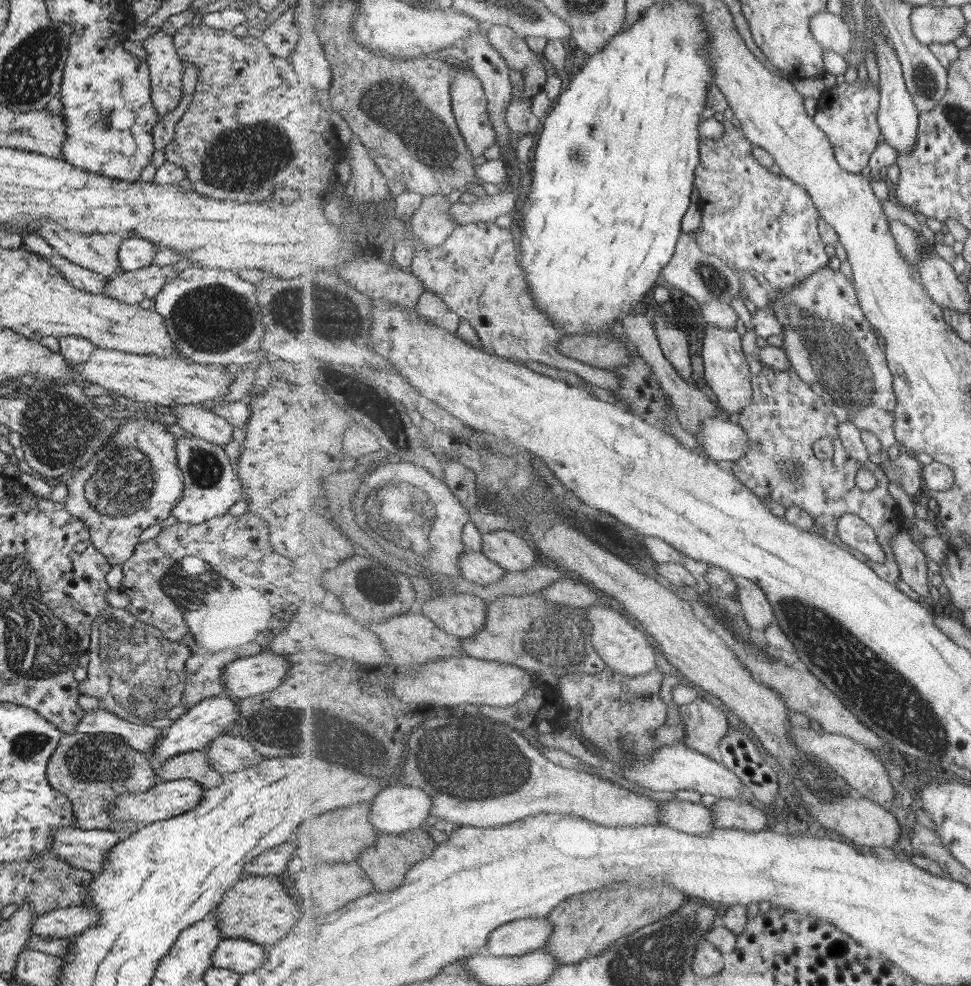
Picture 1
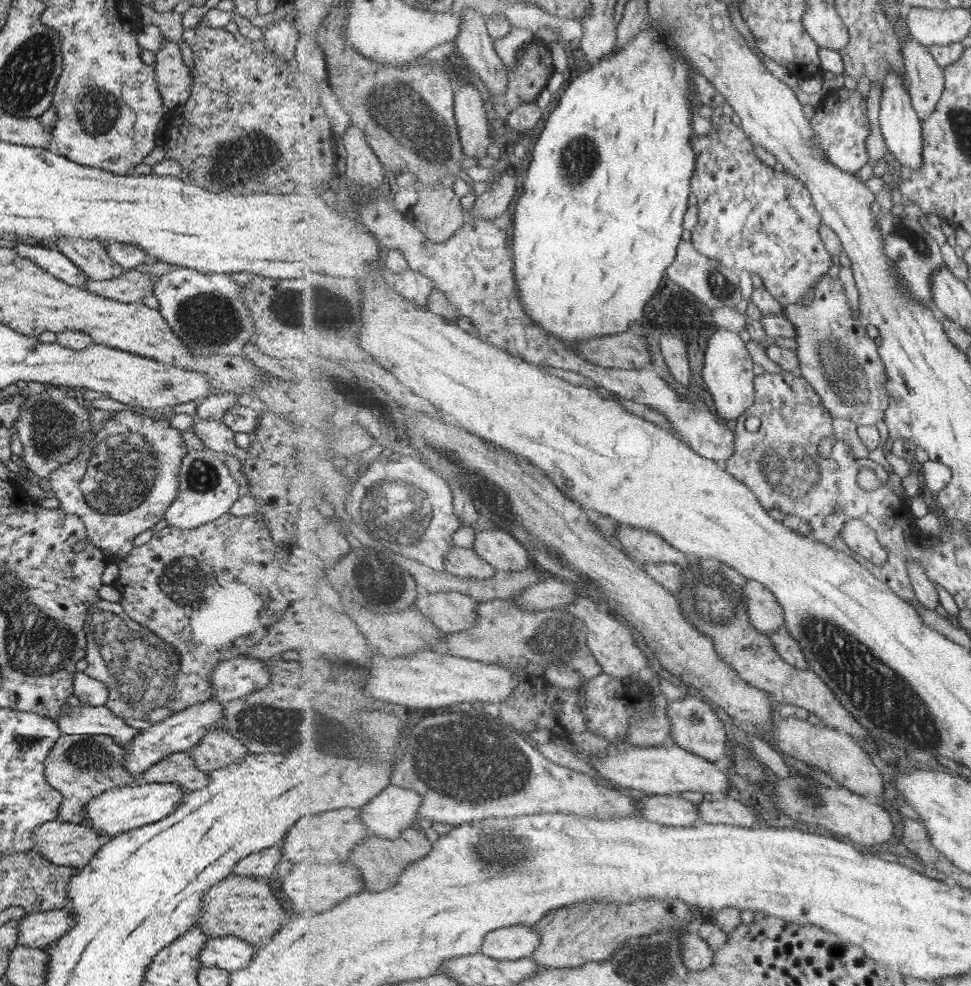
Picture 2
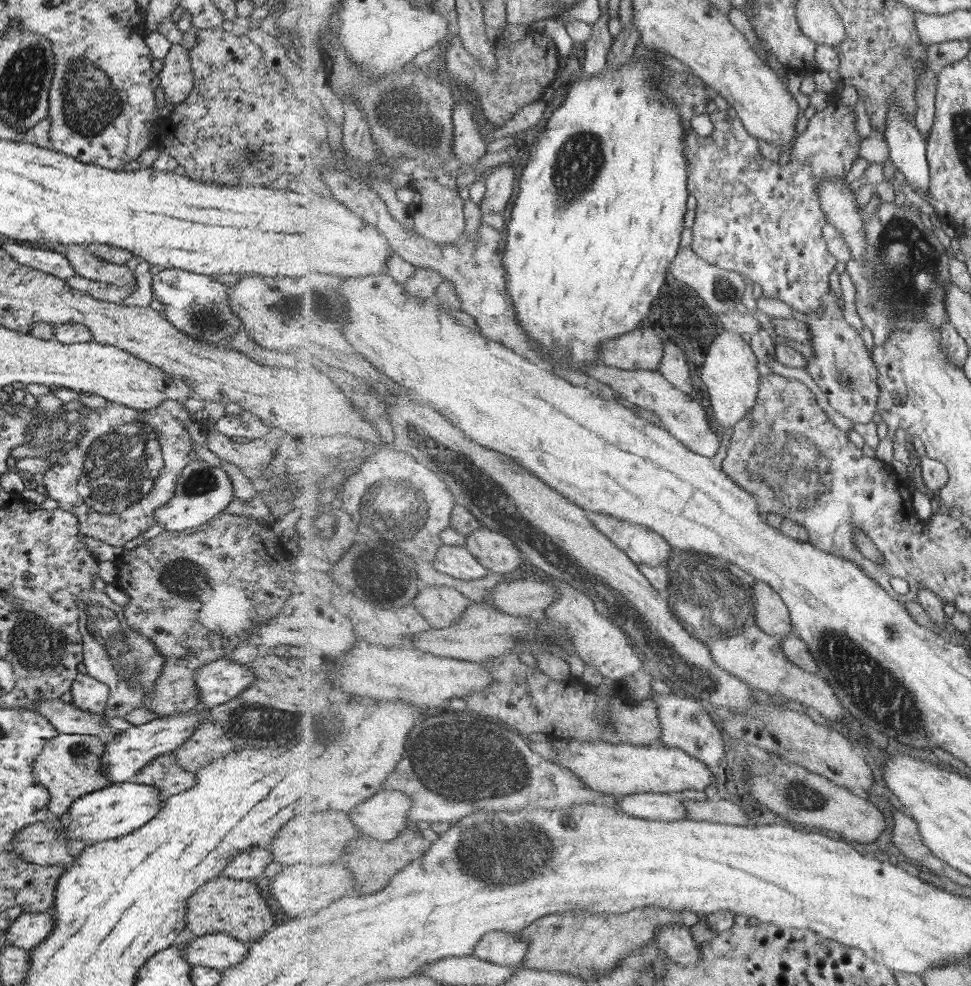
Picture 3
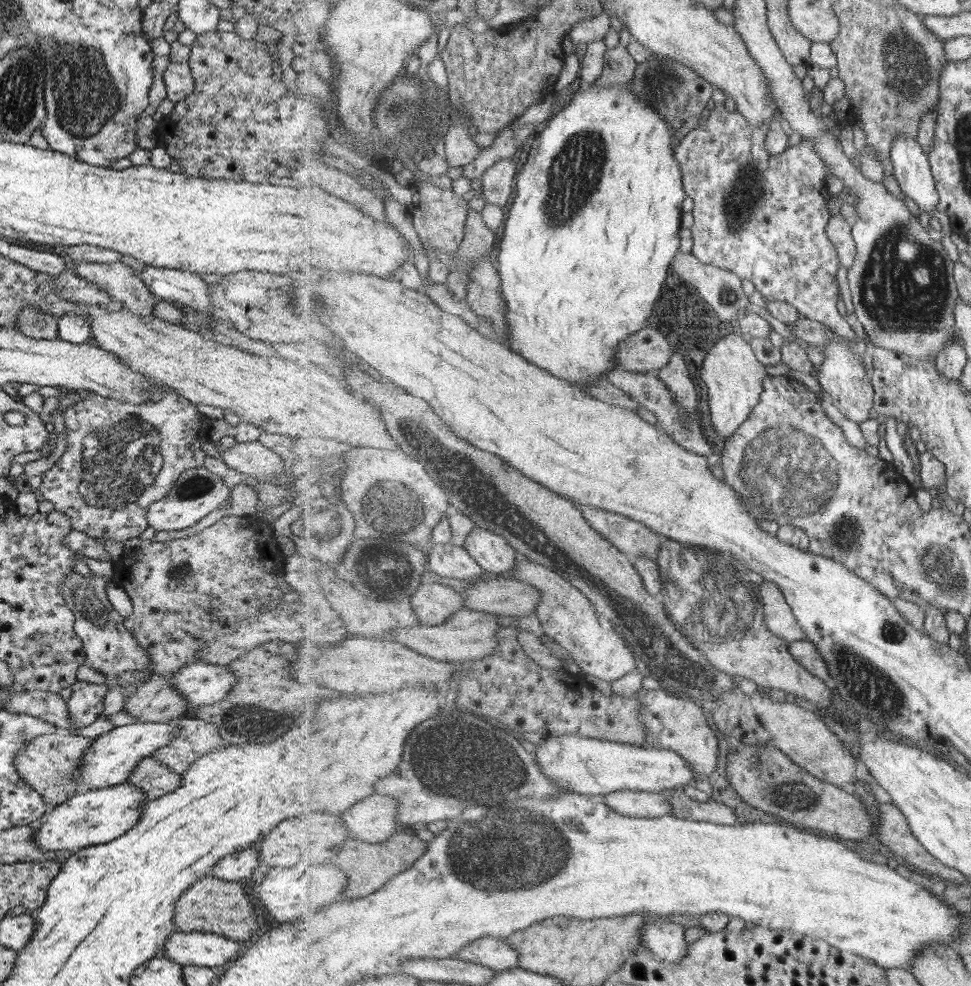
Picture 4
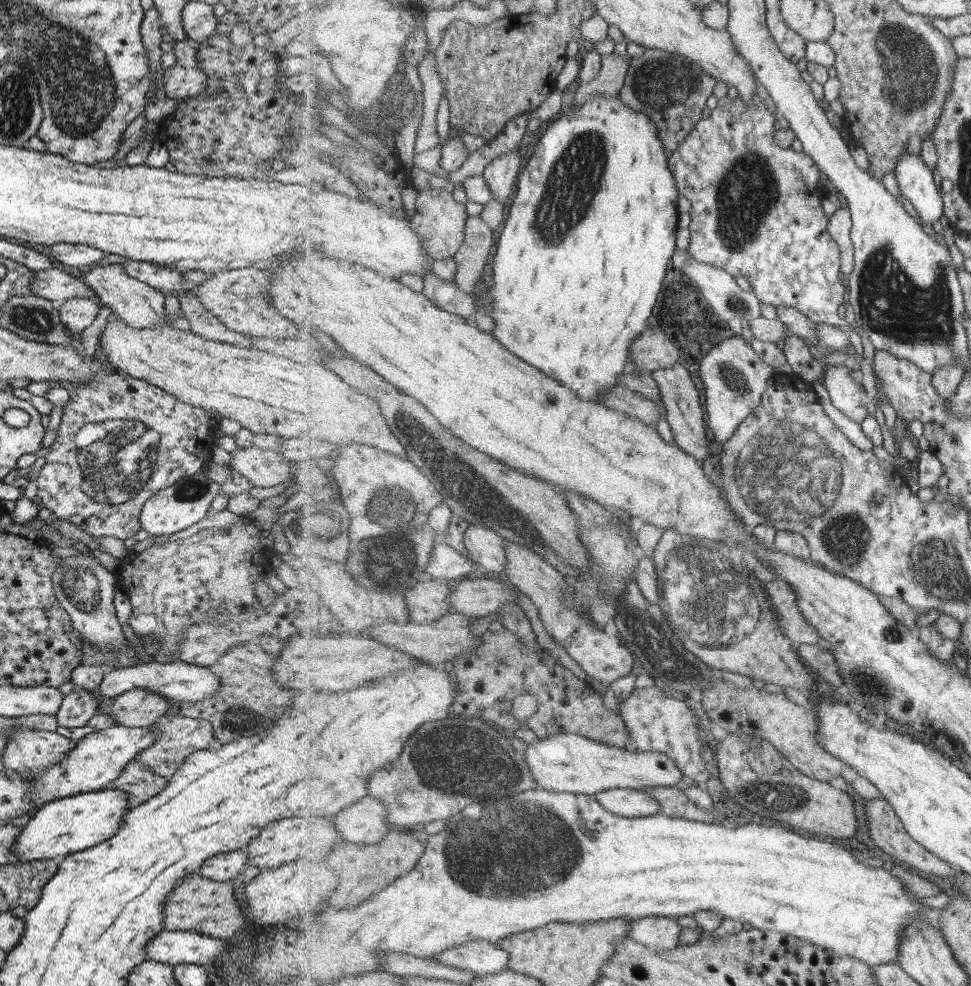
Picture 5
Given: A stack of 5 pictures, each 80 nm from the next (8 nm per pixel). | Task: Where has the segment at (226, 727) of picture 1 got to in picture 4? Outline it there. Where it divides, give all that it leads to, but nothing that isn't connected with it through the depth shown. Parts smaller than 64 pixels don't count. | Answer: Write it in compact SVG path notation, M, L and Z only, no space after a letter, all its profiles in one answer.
M143 722L114 727L94 738L87 747L77 763L74 781L78 782L78 788L82 792L123 783L141 759L149 757L155 750L163 749L176 737L177 731L179 728L172 722Z

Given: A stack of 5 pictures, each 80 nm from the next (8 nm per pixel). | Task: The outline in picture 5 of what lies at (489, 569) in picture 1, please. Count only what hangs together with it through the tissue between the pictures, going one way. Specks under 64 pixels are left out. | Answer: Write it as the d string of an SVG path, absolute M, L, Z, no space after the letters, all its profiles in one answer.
M444 542L436 543L432 550L432 557L425 568L425 574L447 580L467 579L476 568L473 560L468 560L461 551Z

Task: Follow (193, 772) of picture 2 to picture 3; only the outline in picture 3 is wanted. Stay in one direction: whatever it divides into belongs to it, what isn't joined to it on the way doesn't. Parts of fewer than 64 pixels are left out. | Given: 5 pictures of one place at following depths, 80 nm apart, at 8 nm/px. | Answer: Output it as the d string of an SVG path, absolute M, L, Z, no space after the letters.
M166 753L153 759L133 777L132 781L160 790L163 797L189 790L195 783L196 774L175 766L175 758Z

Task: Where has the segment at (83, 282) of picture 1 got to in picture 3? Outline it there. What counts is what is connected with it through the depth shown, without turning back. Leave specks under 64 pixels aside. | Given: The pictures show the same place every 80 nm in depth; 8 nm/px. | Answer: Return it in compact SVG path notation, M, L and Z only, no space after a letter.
M8 243L2 248L12 255L17 264L29 266L33 270L39 270L39 272L55 276L55 278L63 281L74 276L73 268L71 268L63 253L26 248L14 243Z

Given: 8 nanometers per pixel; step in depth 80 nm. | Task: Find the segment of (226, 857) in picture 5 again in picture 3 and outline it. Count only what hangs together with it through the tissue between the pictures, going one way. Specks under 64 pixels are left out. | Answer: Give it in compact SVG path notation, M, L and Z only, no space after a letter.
M265 848L247 850L234 856L227 863L227 866L224 866L220 875L235 880L256 879L262 876L262 872L269 862L271 862L271 852L269 850L265 850Z

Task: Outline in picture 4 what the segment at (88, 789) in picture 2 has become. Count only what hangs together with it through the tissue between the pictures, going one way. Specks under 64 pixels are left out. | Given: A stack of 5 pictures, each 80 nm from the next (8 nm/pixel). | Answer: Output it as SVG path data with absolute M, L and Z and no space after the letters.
M60 731L36 736L13 759L13 768L32 789L35 789L42 796L48 807L53 807L81 791L78 788L78 782L74 781L74 774L76 774L79 759L83 757L83 753L87 751L87 747L93 741L94 738Z

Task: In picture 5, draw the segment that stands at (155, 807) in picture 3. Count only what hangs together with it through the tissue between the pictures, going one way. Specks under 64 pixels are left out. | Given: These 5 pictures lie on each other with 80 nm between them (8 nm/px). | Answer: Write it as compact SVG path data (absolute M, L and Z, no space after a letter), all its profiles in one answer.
M103 788L90 793L65 796L39 806L15 837L12 846L15 863L70 855L107 841L115 835L127 814L127 799L128 794L124 790Z

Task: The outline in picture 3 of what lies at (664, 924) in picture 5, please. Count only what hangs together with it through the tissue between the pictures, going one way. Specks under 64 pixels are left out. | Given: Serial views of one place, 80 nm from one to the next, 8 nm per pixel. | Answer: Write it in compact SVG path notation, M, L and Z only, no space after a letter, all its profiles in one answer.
M672 924L664 926L656 934L654 939L658 942L660 949L668 954L675 963L681 967L687 968L695 966L702 958L702 943L695 940L692 933L692 927L682 924Z

